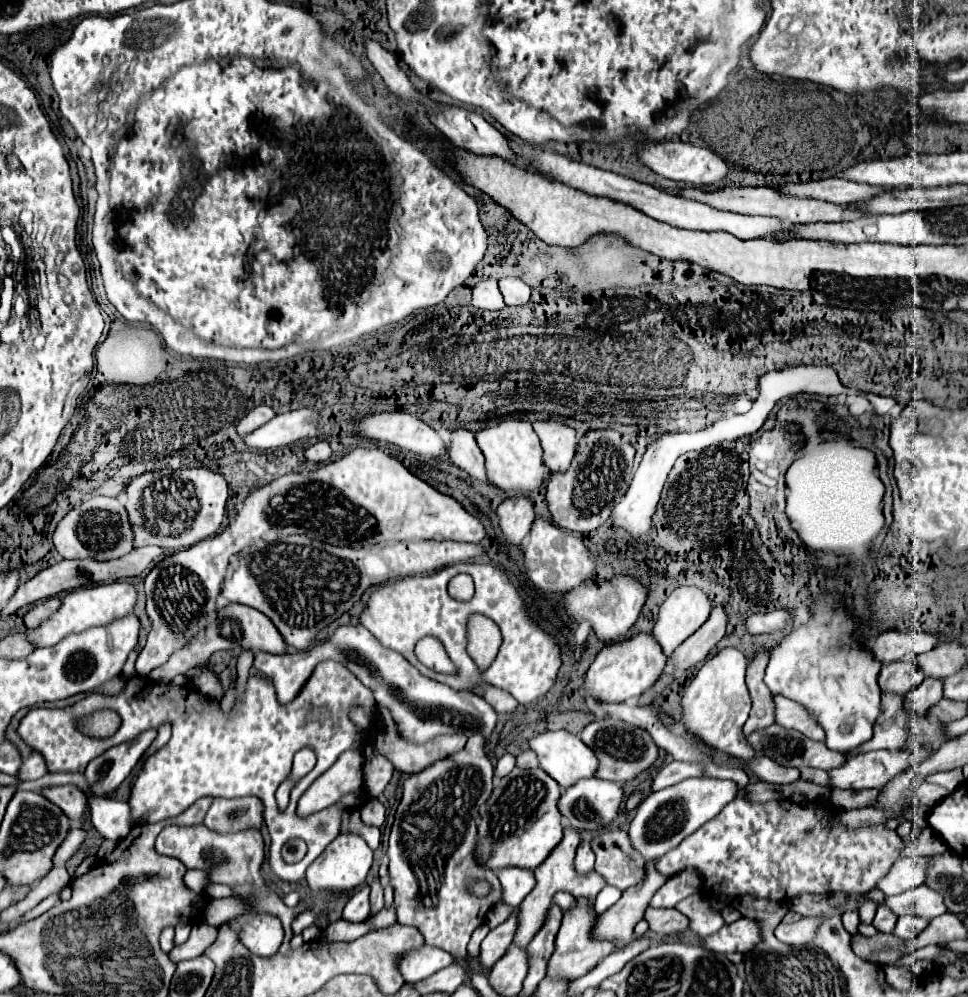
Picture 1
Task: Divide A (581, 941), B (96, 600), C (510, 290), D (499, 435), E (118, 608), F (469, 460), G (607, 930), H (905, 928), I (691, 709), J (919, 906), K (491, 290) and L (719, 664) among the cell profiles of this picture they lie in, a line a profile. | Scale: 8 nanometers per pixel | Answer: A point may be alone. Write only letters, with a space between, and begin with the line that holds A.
A
B E
C
D
F
G
H
I L
J
K

